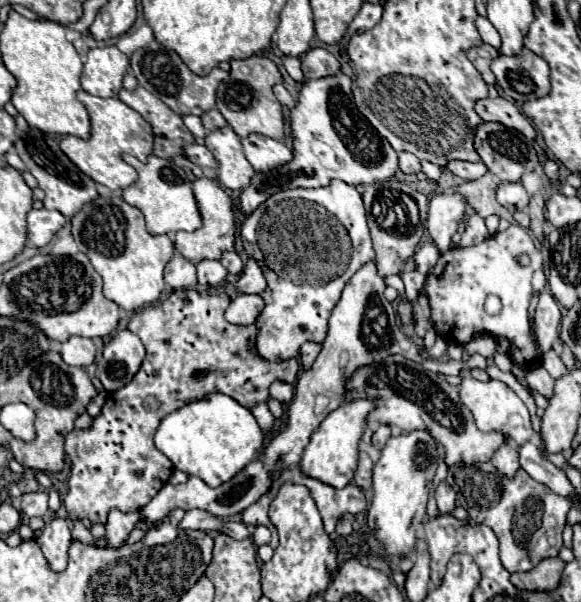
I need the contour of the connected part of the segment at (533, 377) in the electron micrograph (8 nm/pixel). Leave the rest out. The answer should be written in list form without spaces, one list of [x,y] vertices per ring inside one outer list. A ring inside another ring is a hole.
[[[537,366],[537,368],[531,368],[527,372],[527,384],[529,388],[537,390],[539,394],[543,394],[545,398],[551,398],[551,392],[553,392],[553,378],[547,374],[547,370],[543,366]]]

